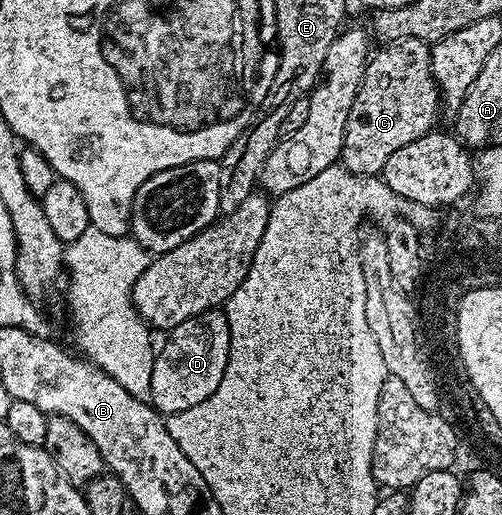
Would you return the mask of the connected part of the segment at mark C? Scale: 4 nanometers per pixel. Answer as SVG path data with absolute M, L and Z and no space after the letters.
M400 39L386 43L380 49L382 51L378 55L376 52L366 63L359 93L355 93L351 113L347 113L340 162L353 175L380 176L383 165L387 165L387 157L391 157L395 149L403 149L403 145L434 130L437 111L439 115L439 92L437 82L433 80L430 44L418 39Z

